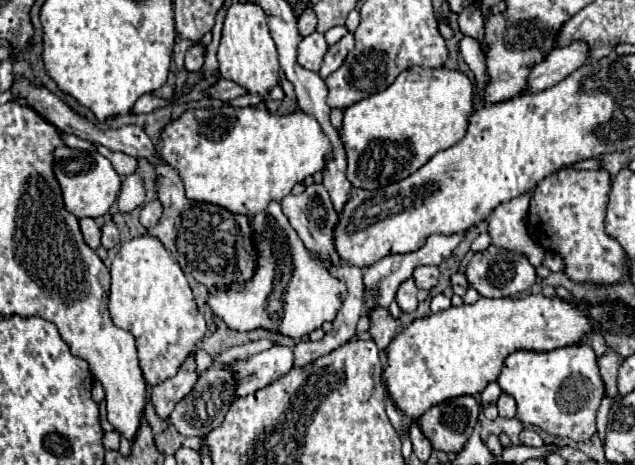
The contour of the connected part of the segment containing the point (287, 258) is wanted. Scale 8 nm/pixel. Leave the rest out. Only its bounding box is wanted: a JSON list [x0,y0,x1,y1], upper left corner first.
[208,202,346,340]

